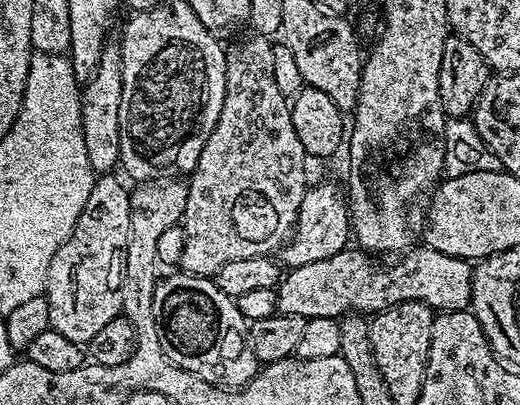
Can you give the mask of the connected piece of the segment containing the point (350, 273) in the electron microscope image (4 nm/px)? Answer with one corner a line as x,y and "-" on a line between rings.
428,246
408,249
400,258
394,259
397,261
390,268
384,268
373,260
376,259
364,250
346,250
331,254
331,258
323,258
323,262
288,269
276,287
278,313
282,316
301,316
307,321
311,318
341,318
346,314
376,314
384,312
388,305
403,302
423,302
437,312
464,312
470,307
474,265
468,260
448,256

